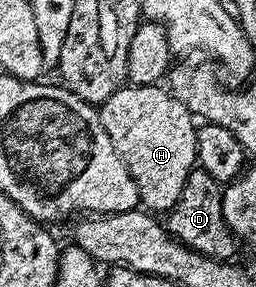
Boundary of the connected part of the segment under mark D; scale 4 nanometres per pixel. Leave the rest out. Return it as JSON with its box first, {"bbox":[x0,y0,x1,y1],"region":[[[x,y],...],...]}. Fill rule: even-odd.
{"bbox":[167,166,239,262],"region":[[[199,166],[194,168],[187,182],[183,184],[183,194],[179,194],[175,206],[167,213],[167,227],[176,240],[180,240],[191,250],[212,260],[229,262],[236,257],[233,255],[239,246],[223,218],[222,191],[222,185],[215,178],[211,178],[211,174],[207,174]]]}

